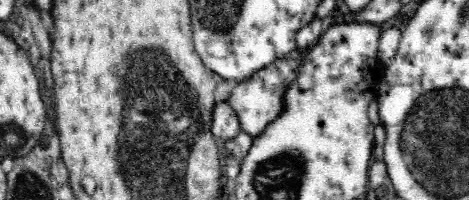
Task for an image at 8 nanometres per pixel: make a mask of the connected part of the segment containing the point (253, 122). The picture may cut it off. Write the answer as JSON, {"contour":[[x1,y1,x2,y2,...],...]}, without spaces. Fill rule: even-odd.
{"contour":[[284,57,269,64,266,68,255,72,246,80,238,82,227,101,238,115,241,130,244,130,244,132,254,138,262,134,262,131,268,124,275,120,283,109,283,92,296,78,299,66,300,60,292,60]]}

